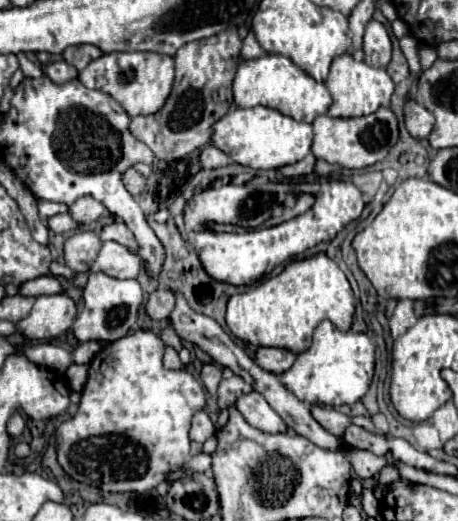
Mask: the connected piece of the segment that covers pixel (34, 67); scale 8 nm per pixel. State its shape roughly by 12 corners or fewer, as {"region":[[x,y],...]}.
{"region":[[23,52],[17,57],[25,77],[42,75],[39,63],[29,60]]}

